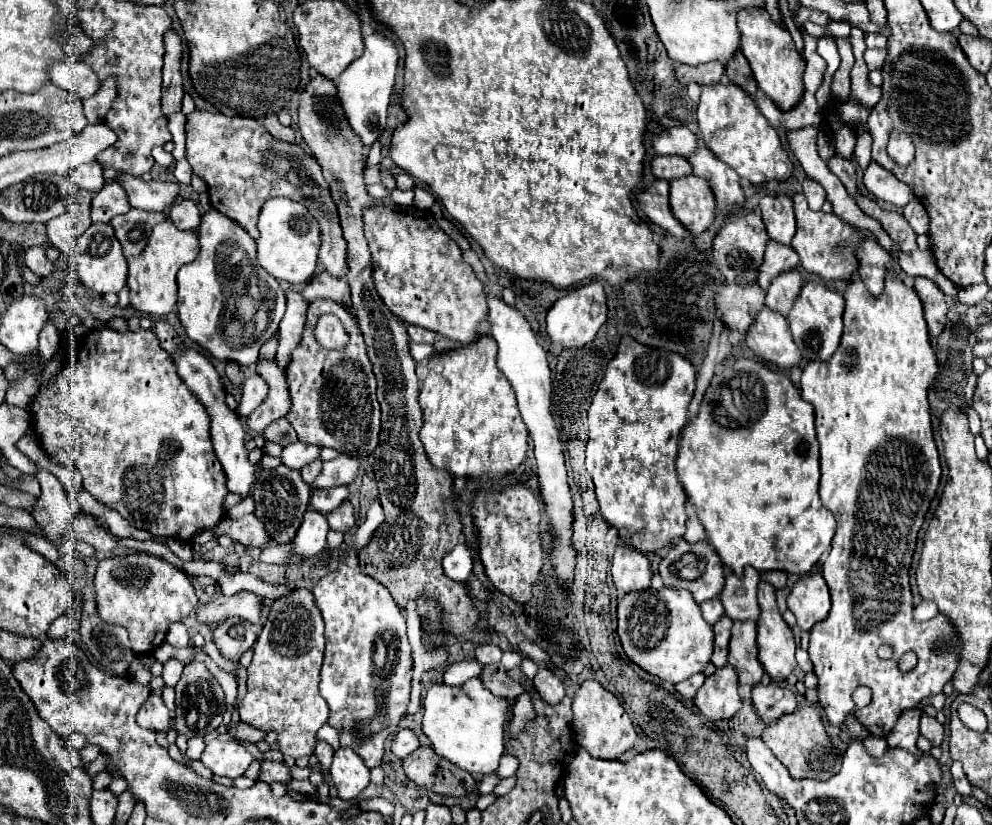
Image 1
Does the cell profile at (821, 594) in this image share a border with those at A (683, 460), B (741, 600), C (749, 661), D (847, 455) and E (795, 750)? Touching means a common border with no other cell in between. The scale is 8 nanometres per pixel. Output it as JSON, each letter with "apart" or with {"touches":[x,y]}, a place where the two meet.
{"A":{"touches":[806,573]},"B":"apart","C":"apart","D":{"touches":[830,599]},"E":"apart"}

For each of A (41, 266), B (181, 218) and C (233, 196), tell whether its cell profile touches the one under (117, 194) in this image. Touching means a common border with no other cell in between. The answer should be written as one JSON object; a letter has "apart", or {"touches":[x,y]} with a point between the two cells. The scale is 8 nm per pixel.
{"A":"apart","B":"apart","C":"apart"}

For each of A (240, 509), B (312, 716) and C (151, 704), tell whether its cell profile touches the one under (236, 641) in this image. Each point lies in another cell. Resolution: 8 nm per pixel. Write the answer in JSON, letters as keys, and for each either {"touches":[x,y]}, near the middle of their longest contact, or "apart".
{"A":"apart","B":{"touches":[255,640]},"C":"apart"}

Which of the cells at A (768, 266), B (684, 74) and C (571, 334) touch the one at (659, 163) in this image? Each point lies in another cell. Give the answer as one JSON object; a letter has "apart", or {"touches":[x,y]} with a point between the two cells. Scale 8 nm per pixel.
{"A":"apart","B":"apart","C":"apart"}

